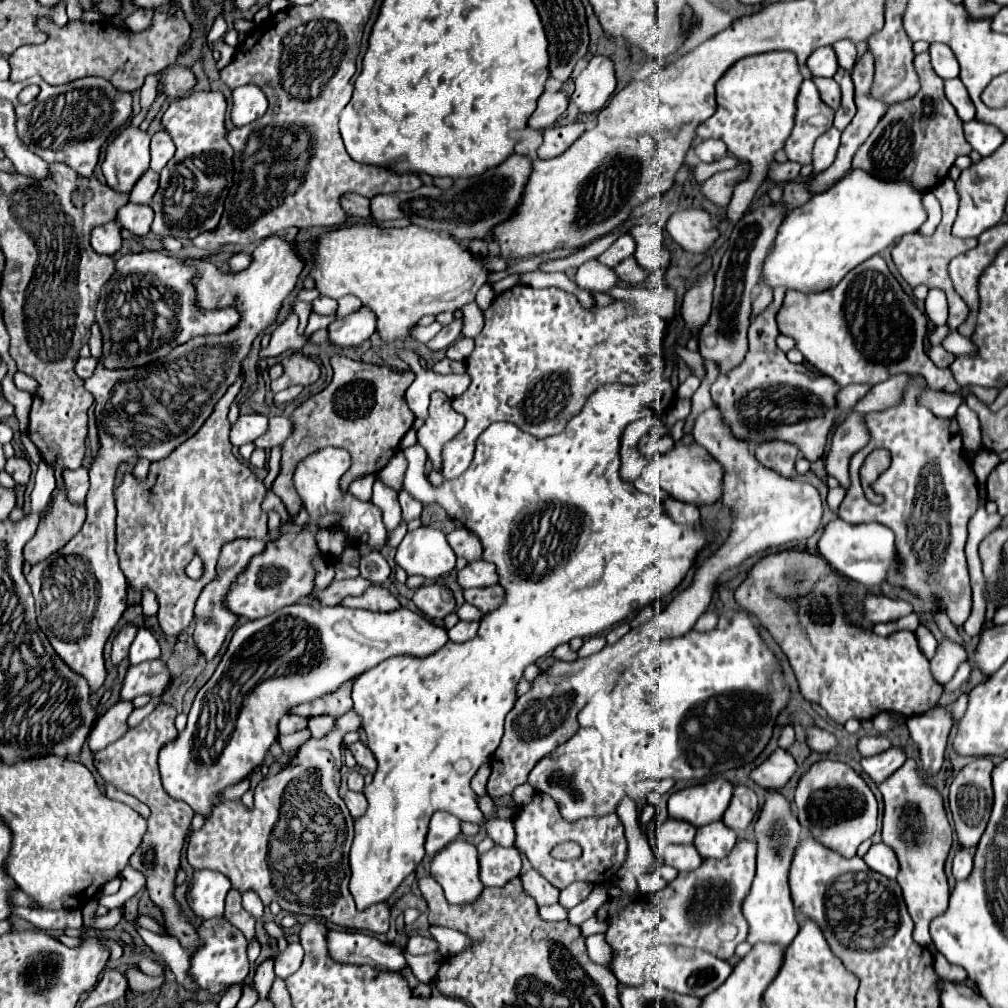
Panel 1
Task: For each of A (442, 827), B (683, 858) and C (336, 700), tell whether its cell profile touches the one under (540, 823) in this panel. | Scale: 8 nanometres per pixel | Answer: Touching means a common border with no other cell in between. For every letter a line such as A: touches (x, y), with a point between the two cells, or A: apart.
A: apart
B: apart
C: apart

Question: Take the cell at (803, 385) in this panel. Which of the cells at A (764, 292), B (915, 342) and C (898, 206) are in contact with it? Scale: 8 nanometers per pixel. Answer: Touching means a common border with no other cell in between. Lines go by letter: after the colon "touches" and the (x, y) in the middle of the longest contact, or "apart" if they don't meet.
A: touches (766, 307)
B: touches (778, 311)
C: touches (780, 285)

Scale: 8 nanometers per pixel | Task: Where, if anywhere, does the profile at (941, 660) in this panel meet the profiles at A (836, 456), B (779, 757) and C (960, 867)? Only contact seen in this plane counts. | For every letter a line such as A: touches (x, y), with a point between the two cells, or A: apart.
A: apart
B: apart
C: apart

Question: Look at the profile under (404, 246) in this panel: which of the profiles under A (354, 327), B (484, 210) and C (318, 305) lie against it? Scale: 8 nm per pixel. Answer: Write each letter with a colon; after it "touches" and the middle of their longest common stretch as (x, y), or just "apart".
A: touches (373, 313)
B: touches (438, 232)
C: touches (329, 297)

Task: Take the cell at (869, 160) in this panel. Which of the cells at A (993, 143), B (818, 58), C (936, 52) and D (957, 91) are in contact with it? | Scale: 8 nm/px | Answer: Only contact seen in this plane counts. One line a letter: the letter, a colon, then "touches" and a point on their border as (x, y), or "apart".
A: touches (965, 137)
B: apart
C: touches (933, 67)
D: touches (951, 103)

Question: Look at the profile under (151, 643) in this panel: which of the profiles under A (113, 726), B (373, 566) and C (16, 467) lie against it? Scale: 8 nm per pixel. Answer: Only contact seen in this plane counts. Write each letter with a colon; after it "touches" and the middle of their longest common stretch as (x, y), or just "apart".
A: apart
B: apart
C: apart

